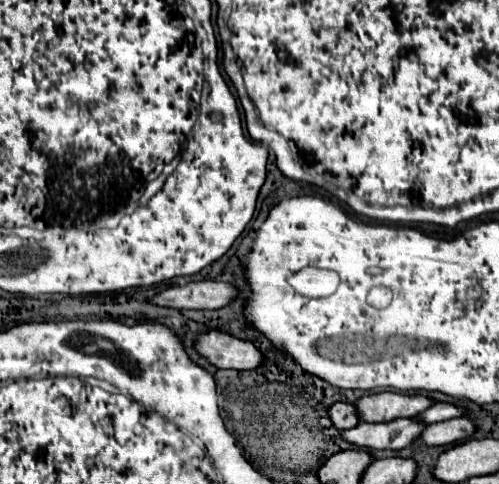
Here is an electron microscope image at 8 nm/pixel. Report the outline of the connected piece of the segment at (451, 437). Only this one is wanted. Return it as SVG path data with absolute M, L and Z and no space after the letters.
M456 417L456 419L448 419L448 421L440 421L440 423L432 423L426 425L418 437L418 441L422 441L428 447L446 447L450 443L456 443L460 439L466 439L470 435L474 435L476 427L470 419L464 417Z

